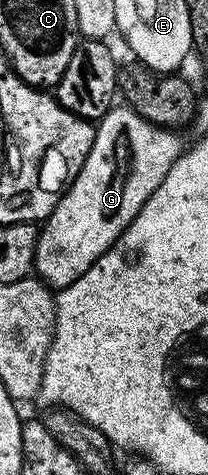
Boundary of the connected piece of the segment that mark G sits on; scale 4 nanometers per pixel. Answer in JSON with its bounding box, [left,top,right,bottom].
[34,105,185,289]

